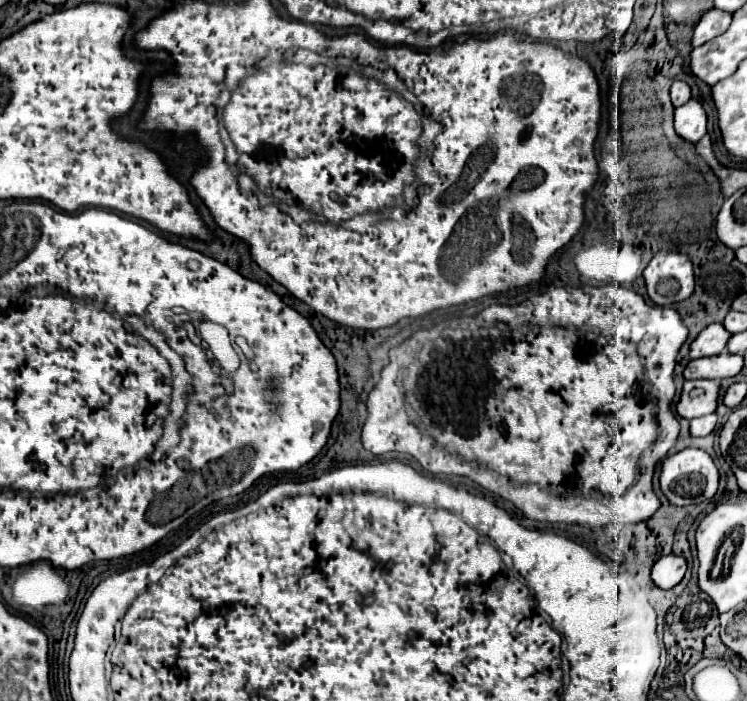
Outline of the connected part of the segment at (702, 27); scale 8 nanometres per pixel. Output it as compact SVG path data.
M707 10L699 24L695 26L695 34L693 34L693 40L691 40L691 46L697 48L701 44L705 44L707 40L723 34L731 24L731 14L729 12L721 12L721 10Z

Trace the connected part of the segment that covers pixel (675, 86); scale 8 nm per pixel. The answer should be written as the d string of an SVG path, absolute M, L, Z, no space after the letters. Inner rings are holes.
M675 80L675 82L671 84L669 96L671 96L671 104L677 108L677 106L685 104L685 102L691 98L691 90L689 90L689 86L687 86L685 82L681 82L681 80Z

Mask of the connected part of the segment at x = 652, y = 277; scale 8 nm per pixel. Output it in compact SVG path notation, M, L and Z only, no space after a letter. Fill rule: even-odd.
M659 252L643 272L647 294L659 306L671 306L693 294L695 278L687 256L677 252Z

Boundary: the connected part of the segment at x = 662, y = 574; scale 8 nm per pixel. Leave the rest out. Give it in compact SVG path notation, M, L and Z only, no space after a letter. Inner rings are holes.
M665 554L661 556L653 568L651 568L651 580L659 586L659 588L673 588L675 584L681 582L681 578L685 576L687 570L687 562L683 556L675 556L675 554Z

